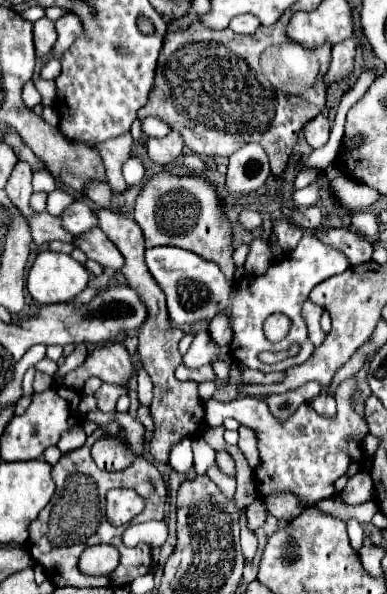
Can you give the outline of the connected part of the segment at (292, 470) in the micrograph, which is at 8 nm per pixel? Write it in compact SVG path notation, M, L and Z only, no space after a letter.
M356 376L346 378L336 388L334 396L338 402L338 420L324 420L308 404L302 404L290 418L290 422L282 426L272 426L272 416L262 414L262 400L254 396L240 396L226 404L216 400L206 400L204 408L208 426L218 424L224 418L234 418L242 426L252 428L256 432L260 466L266 470L268 478L272 480L272 486L276 486L272 492L290 492L298 496L300 502L316 506L320 500L332 498L334 494L342 492L342 488L334 488L334 484L340 478L348 480L354 476L348 472L352 462L356 466L356 472L362 468L364 450L358 436L366 436L370 434L370 430L366 420L354 408L356 392L358 392Z

